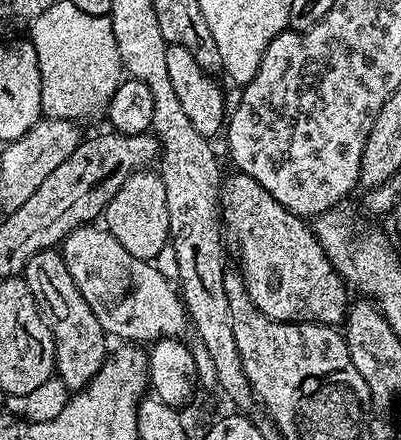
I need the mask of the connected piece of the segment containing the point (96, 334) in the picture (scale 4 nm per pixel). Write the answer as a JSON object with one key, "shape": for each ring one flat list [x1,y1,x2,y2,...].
{"shape":[[53,247,32,254,32,258,28,258,26,263,24,279,52,330,54,370,57,379,61,380,68,390,86,387,107,358,108,337,96,319,96,314,92,314,92,306,84,302,84,294,80,294,76,282,72,282,72,274,68,274,68,266,61,251]]}

